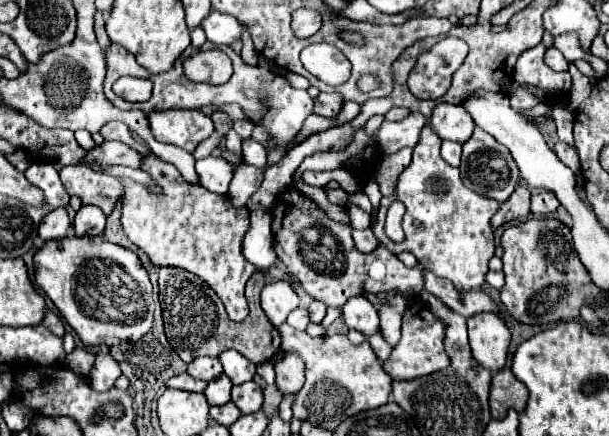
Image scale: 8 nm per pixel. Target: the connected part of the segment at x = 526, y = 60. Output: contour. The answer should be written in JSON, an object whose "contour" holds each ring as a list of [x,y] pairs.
{"contour":[[[539,44],[531,50],[525,50],[515,64],[513,80],[517,82],[529,82],[543,90],[555,90],[555,92],[567,92],[571,88],[571,74],[569,72],[553,72],[543,60],[545,56],[545,44]]]}

